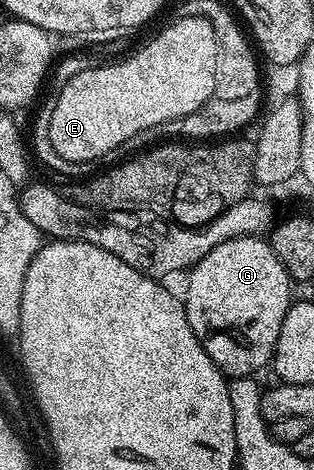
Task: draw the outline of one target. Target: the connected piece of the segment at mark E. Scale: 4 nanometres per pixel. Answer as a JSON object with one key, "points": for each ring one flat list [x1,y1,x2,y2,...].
{"points":[[177,16,146,46,126,56,122,62,109,62,106,66,90,65,57,90,57,99,50,109,50,138,58,156,65,161,96,163,96,158,109,154,129,143,131,136,145,130,164,127,166,122,187,112,195,112,204,102,214,97,215,64,217,63,217,37,209,19,200,16]]}

